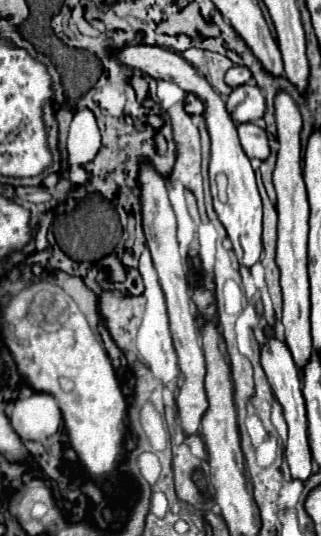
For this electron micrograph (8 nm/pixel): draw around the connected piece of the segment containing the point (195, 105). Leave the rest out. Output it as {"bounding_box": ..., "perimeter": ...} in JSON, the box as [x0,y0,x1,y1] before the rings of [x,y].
{"bounding_box":[184,93,204,115],"perimeter":[[[188,93],[186,95],[186,107],[184,107],[190,115],[202,115],[204,113],[204,103],[202,103],[202,99],[198,99],[196,95],[192,95],[192,93]]]}

